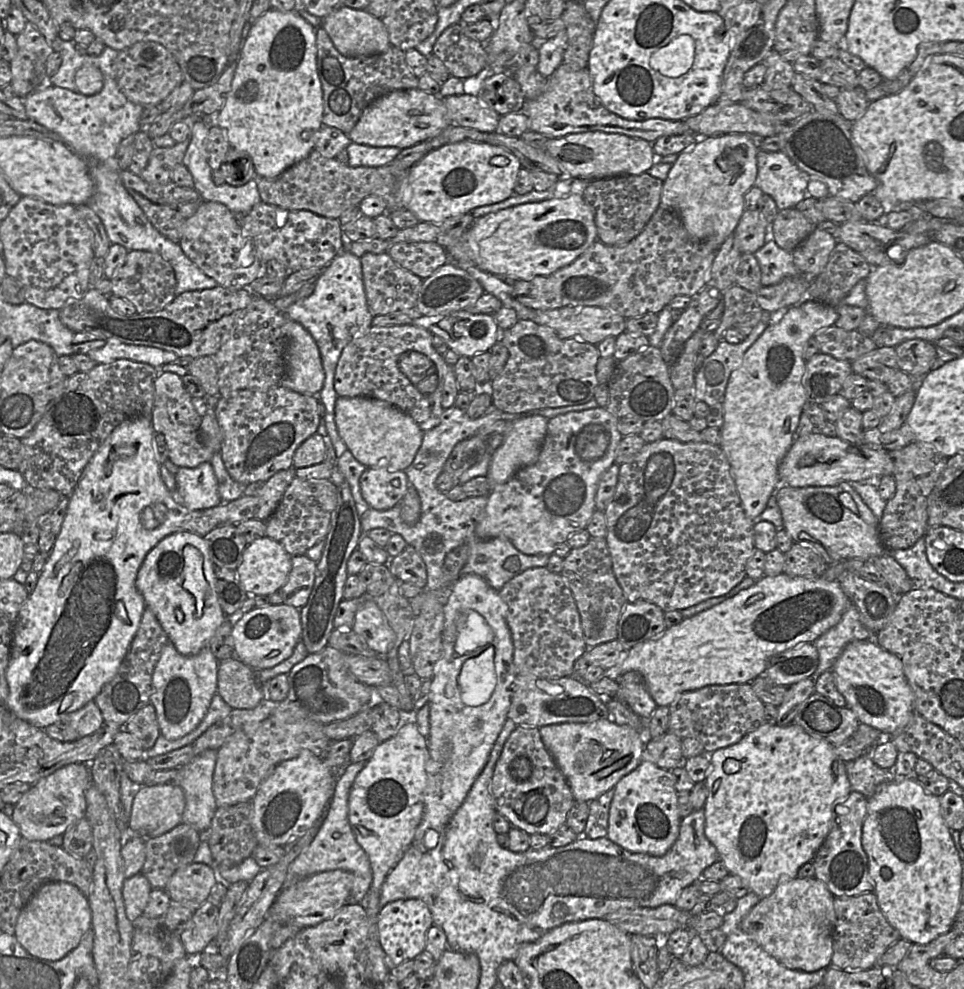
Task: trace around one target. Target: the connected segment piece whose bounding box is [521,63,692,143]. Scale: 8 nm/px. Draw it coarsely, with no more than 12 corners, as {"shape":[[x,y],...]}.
{"shape":[[560,64],[521,110],[548,138],[602,131],[654,143],[685,121],[629,120],[594,93],[587,68]]}

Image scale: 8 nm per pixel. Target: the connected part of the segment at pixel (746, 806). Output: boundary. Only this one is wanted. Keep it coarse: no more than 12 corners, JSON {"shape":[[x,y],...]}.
{"shape":[[766,722],[709,755],[705,836],[765,898],[852,791],[834,745]]}

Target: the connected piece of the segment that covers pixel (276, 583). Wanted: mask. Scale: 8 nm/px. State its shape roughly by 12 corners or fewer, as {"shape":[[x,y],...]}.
{"shape":[[265,536],[247,545],[236,572],[250,595],[287,582],[291,558]]}

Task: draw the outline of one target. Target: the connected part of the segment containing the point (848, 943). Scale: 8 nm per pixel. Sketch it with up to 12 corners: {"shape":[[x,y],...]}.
{"shape":[[874,892],[834,898],[831,965],[865,970],[901,936]]}

